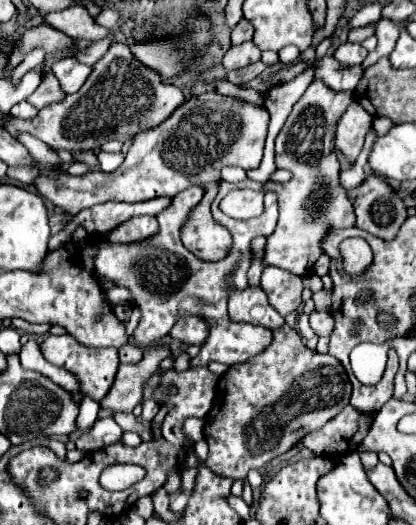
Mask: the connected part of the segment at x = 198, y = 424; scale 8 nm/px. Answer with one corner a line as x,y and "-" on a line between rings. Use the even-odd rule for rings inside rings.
188,418
183,425
183,432
192,443
196,443
204,438
204,425
205,420

